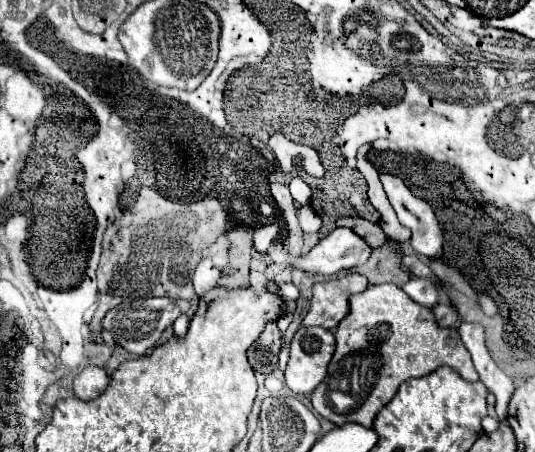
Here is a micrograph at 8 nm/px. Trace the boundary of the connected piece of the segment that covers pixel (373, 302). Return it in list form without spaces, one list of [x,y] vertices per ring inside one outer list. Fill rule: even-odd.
[[[396,284],[368,286],[364,292],[350,296],[350,312],[338,324],[334,336],[336,352],[328,366],[328,376],[312,392],[310,400],[314,410],[336,426],[358,422],[370,428],[376,412],[396,394],[402,382],[426,376],[444,364],[458,370],[470,382],[478,380],[478,372],[472,364],[470,352],[460,340],[458,330],[438,326],[432,310],[408,298],[408,294],[404,294],[404,290]],[[370,330],[374,330],[374,334]],[[332,390],[350,394],[356,400],[358,408],[350,410],[348,414],[334,412],[328,404],[328,394]]]

